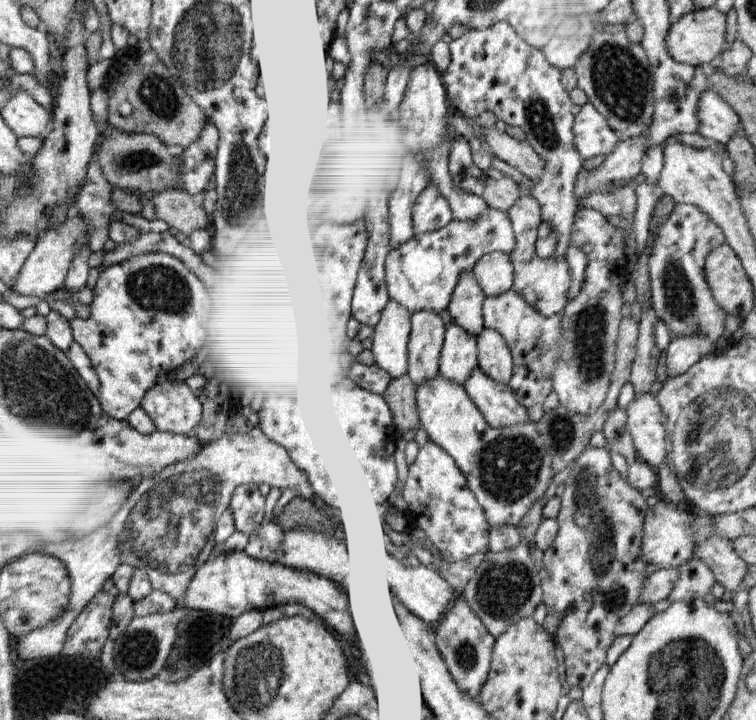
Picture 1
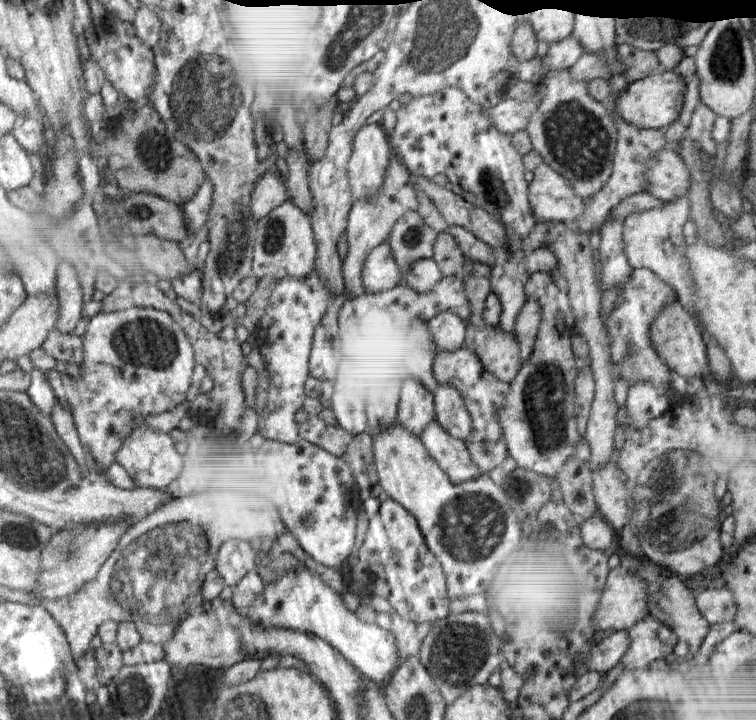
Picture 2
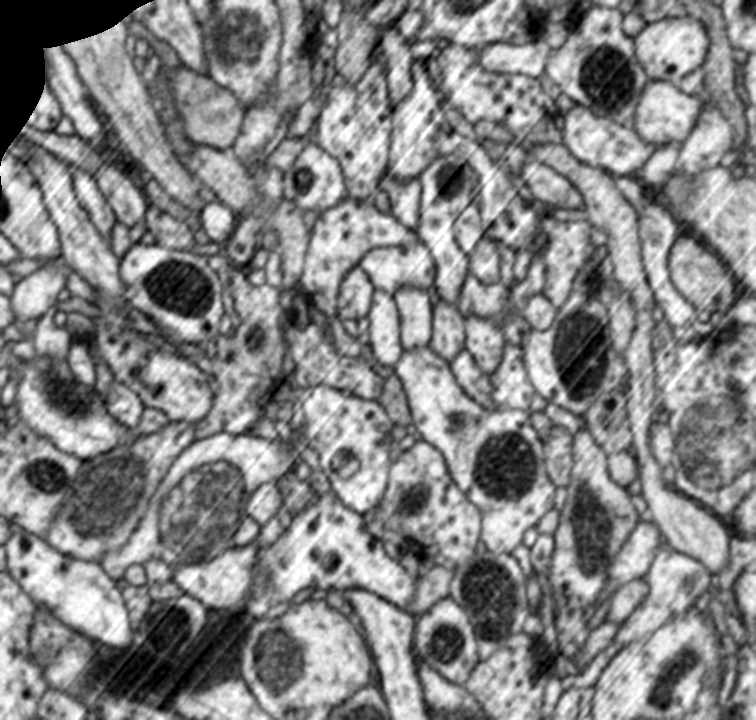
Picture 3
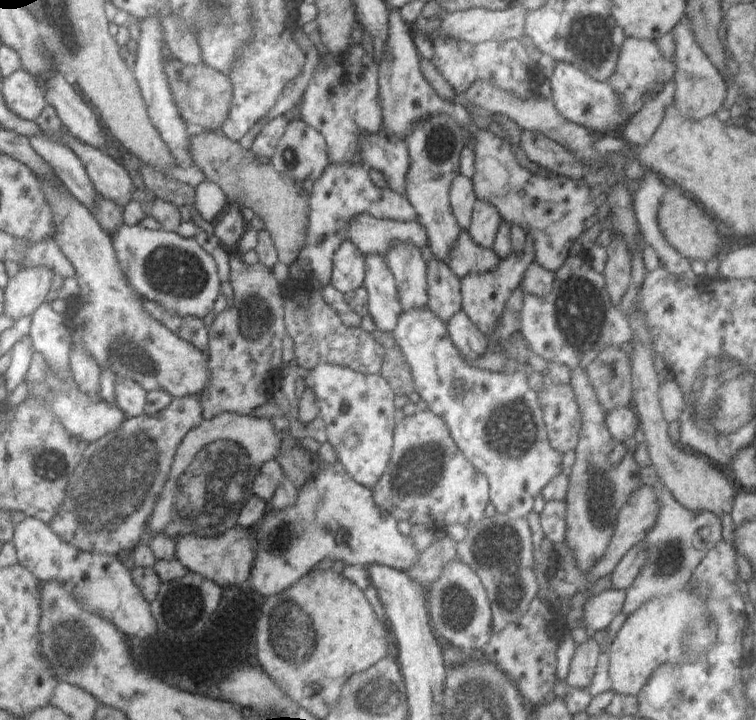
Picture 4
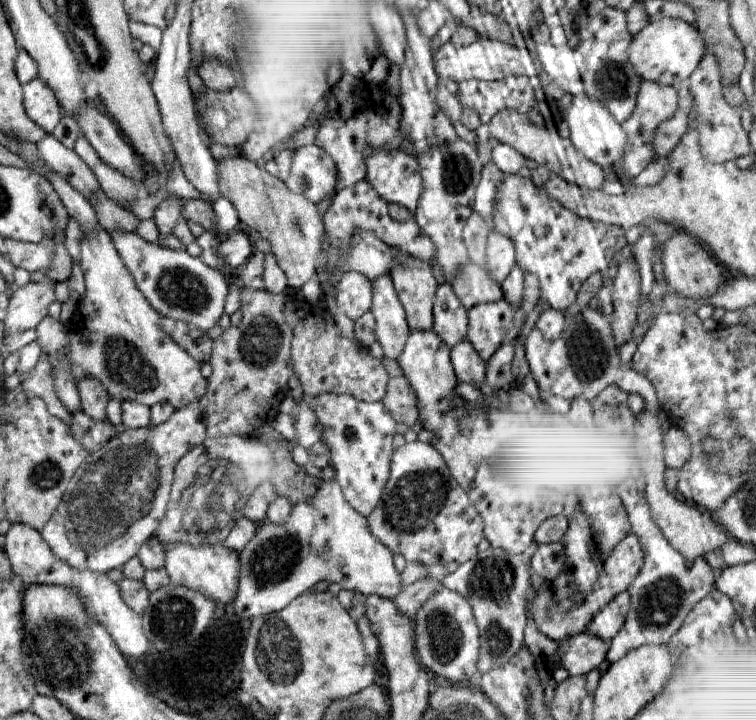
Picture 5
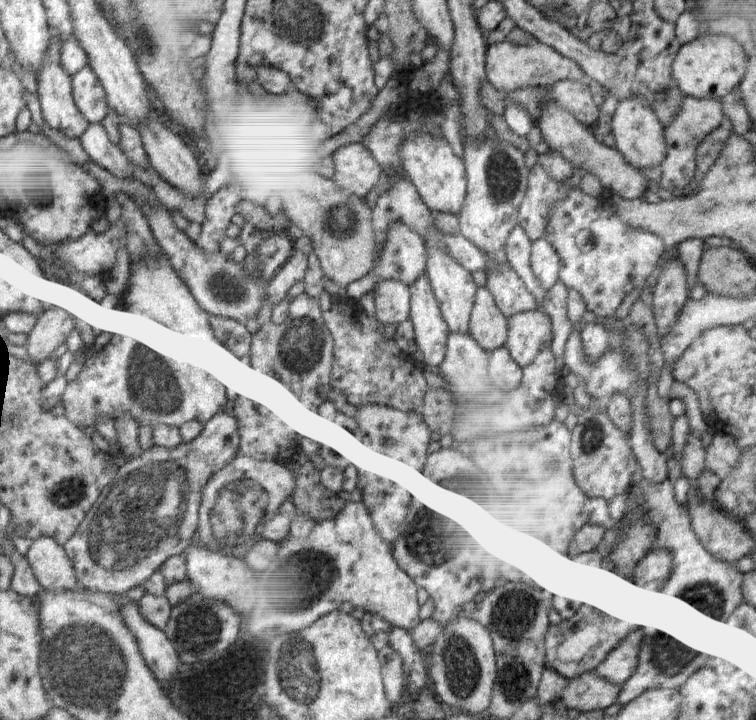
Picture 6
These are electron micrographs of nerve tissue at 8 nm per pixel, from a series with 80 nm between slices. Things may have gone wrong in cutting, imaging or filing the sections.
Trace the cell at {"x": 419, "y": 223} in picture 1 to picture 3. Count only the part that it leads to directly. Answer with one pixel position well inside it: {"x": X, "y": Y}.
{"x": 404, "y": 196}

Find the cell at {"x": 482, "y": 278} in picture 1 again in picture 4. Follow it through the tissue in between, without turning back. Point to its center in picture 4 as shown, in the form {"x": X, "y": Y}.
{"x": 485, "y": 224}

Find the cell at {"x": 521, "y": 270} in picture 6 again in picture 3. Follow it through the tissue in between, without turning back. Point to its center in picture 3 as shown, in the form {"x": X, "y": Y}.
{"x": 469, "y": 229}

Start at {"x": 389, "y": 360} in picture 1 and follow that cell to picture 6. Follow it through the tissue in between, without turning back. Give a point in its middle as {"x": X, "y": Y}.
{"x": 431, "y": 328}

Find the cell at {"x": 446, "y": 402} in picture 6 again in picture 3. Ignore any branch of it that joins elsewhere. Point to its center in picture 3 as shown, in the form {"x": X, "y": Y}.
{"x": 396, "y": 402}

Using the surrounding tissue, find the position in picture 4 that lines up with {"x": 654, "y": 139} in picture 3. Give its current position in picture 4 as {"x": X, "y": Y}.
{"x": 638, "y": 95}

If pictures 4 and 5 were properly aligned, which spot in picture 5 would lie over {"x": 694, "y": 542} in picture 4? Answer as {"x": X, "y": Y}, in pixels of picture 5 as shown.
{"x": 685, "y": 588}

